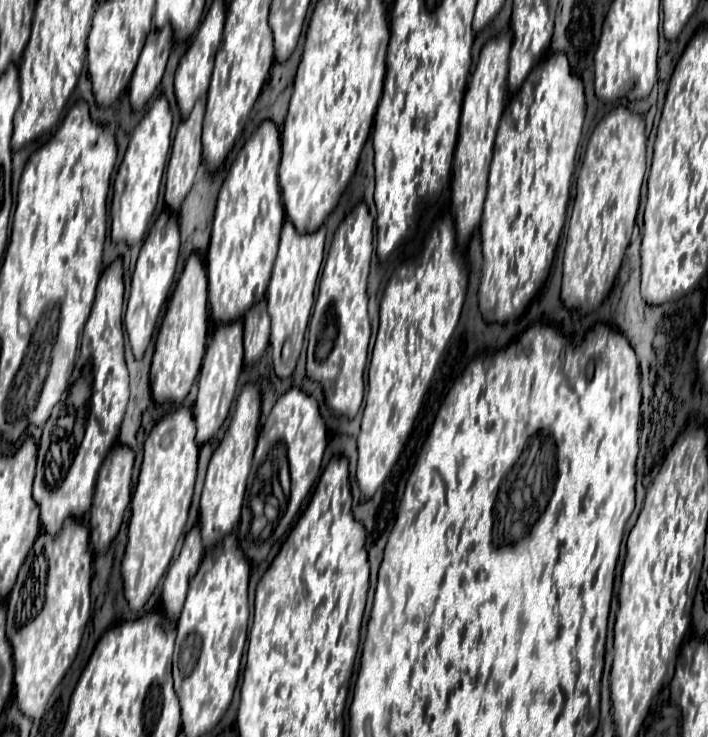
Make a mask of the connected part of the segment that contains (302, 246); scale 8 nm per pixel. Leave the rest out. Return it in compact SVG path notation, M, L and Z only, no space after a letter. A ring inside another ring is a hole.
M285 220L281 228L279 252L271 272L271 282L267 286L267 308L271 316L271 352L273 352L273 368L279 378L287 378L301 352L303 334L309 322L309 314L313 308L313 290L317 282L317 274L323 262L323 248L325 248L325 228L311 234L299 234L297 228ZM291 342L291 356L283 358L281 350L283 344Z

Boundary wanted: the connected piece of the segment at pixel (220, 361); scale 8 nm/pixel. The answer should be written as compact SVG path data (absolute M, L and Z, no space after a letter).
M233 320L233 324L219 324L207 344L205 358L199 372L199 394L193 406L195 424L197 424L197 442L207 442L223 424L237 390L237 378L243 366L243 324Z

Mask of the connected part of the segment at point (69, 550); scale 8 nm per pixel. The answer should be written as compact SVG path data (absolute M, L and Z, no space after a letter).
M75 518L65 520L61 526L61 532L57 536L49 534L39 534L35 540L29 556L43 556L47 560L47 574L45 574L45 608L41 608L35 616L29 618L29 610L19 612L19 606L15 604L27 604L27 600L19 600L19 592L13 594L13 590L7 596L7 638L13 646L13 660L15 660L15 698L19 702L19 708L25 716L29 716L33 721L39 721L43 718L48 701L53 694L53 690L59 686L63 680L65 672L69 670L71 662L77 656L77 648L81 642L83 628L89 620L89 582L91 582L91 550L89 550L89 530L79 524Z

